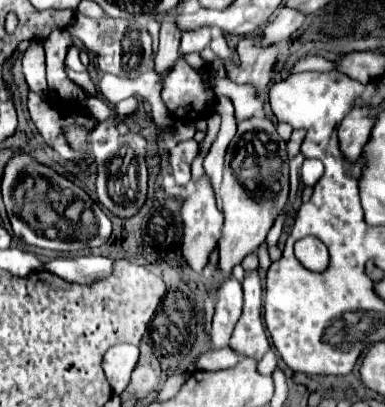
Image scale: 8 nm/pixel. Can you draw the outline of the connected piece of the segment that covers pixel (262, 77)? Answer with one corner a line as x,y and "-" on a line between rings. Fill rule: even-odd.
259,35
243,37
237,45
239,63
227,61
227,77
235,83
253,83
259,93
269,89
275,61
279,57
277,47
257,47

